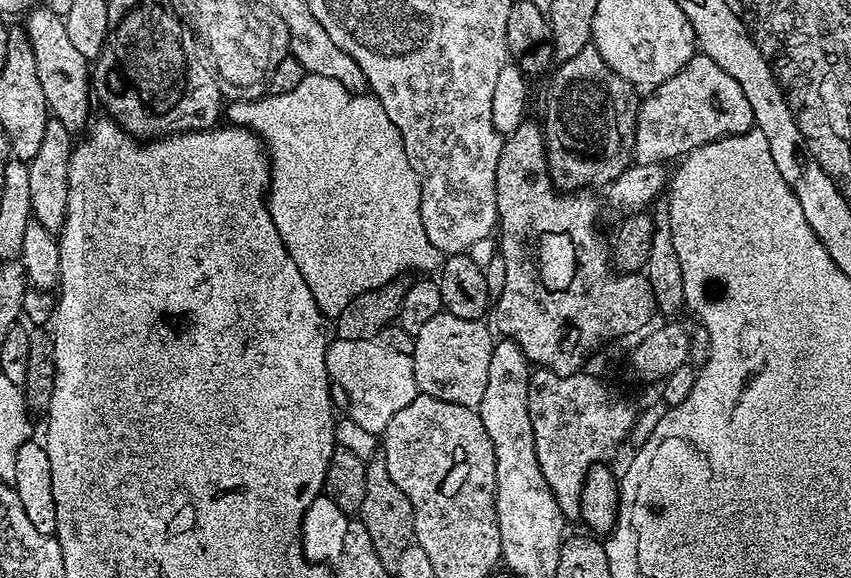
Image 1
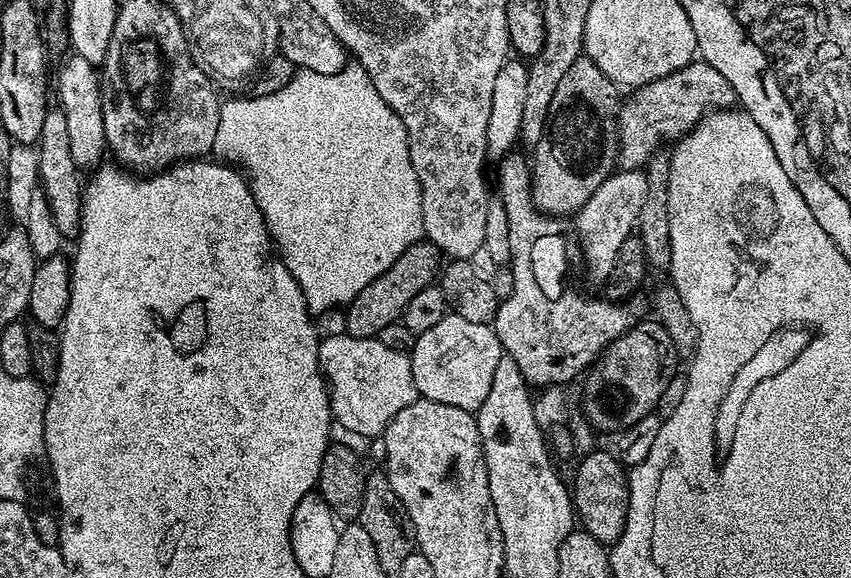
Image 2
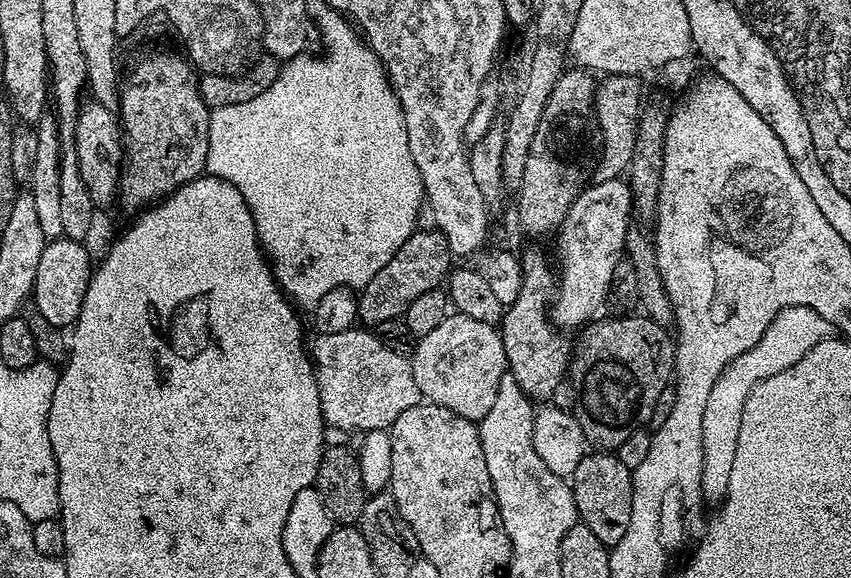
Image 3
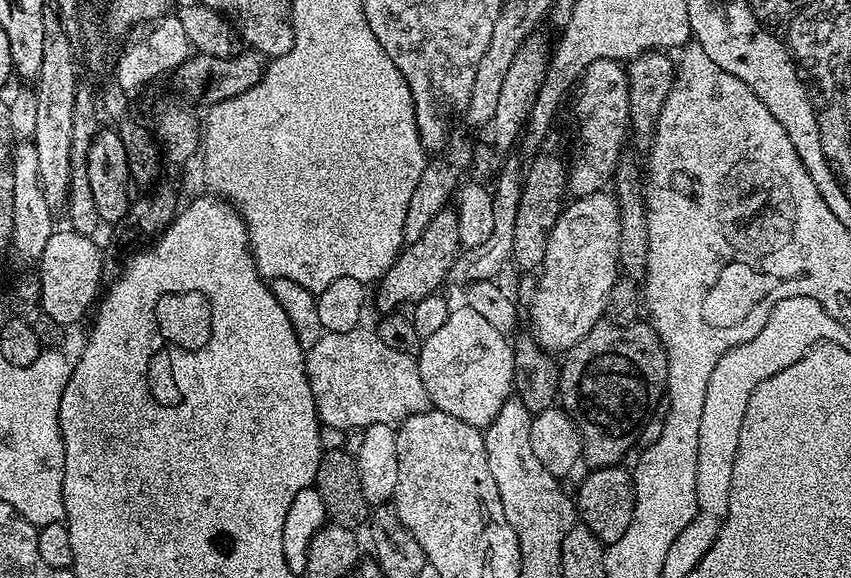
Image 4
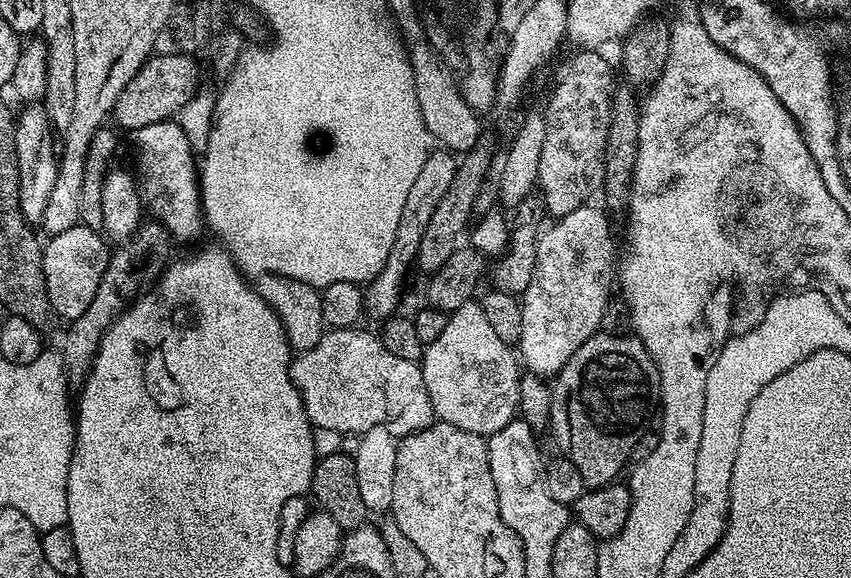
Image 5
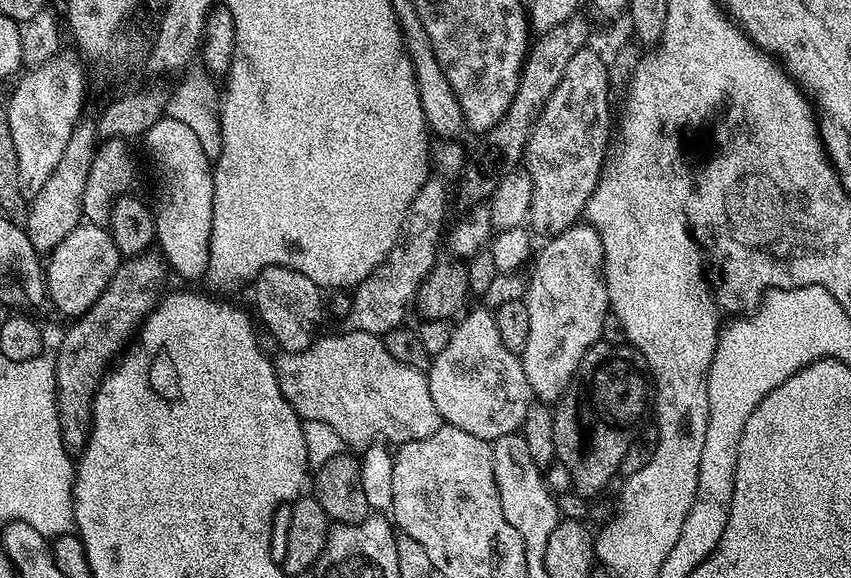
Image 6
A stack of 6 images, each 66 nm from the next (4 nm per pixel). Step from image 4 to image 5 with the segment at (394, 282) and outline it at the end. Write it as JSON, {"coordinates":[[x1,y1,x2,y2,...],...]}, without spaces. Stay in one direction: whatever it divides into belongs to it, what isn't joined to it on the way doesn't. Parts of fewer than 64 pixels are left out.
{"coordinates":[[482,138,459,159,455,176,438,203,438,207,432,213,430,223,426,226,426,232,422,237,415,260,418,270,420,268,425,274,436,272,461,245,463,241,461,238,463,234,465,237,474,216,476,195,488,177,489,168,495,155,496,148,493,144,487,138]]}

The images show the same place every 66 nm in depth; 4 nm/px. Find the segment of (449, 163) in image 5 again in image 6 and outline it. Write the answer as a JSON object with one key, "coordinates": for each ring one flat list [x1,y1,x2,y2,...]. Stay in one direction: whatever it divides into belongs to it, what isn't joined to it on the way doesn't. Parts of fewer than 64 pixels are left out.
{"coordinates":[[430,176,414,196,406,217,402,220,402,228,387,258,381,262,370,275,353,289,351,303,345,315,345,324,351,331,374,333,383,336,394,328,401,327,411,302,421,283,437,263,438,244,442,242,441,222,446,214,445,181]]}

